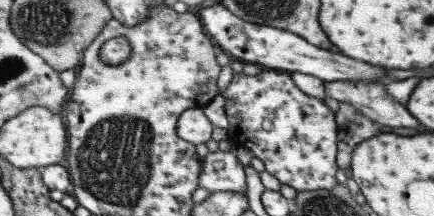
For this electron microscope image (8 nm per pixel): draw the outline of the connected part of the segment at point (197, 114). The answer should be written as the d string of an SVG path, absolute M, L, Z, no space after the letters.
M199 107L183 111L176 126L177 135L195 145L206 144L211 139L212 131L211 121Z

